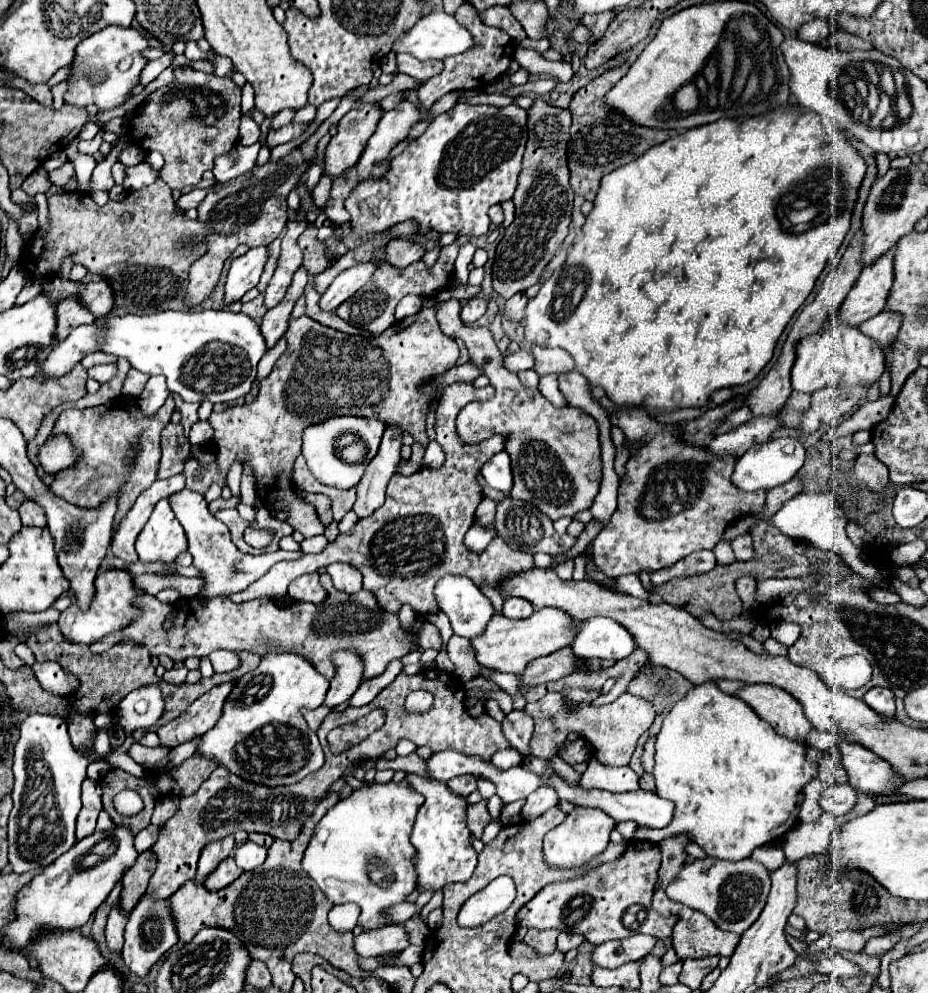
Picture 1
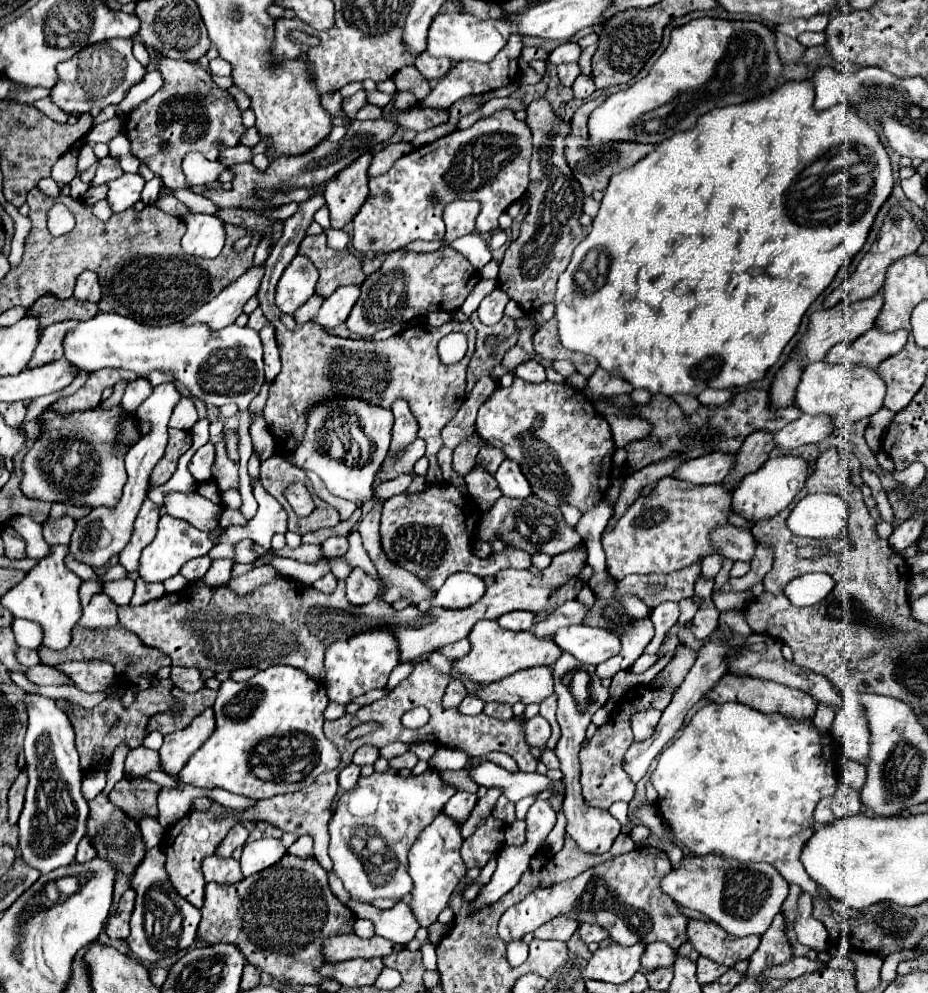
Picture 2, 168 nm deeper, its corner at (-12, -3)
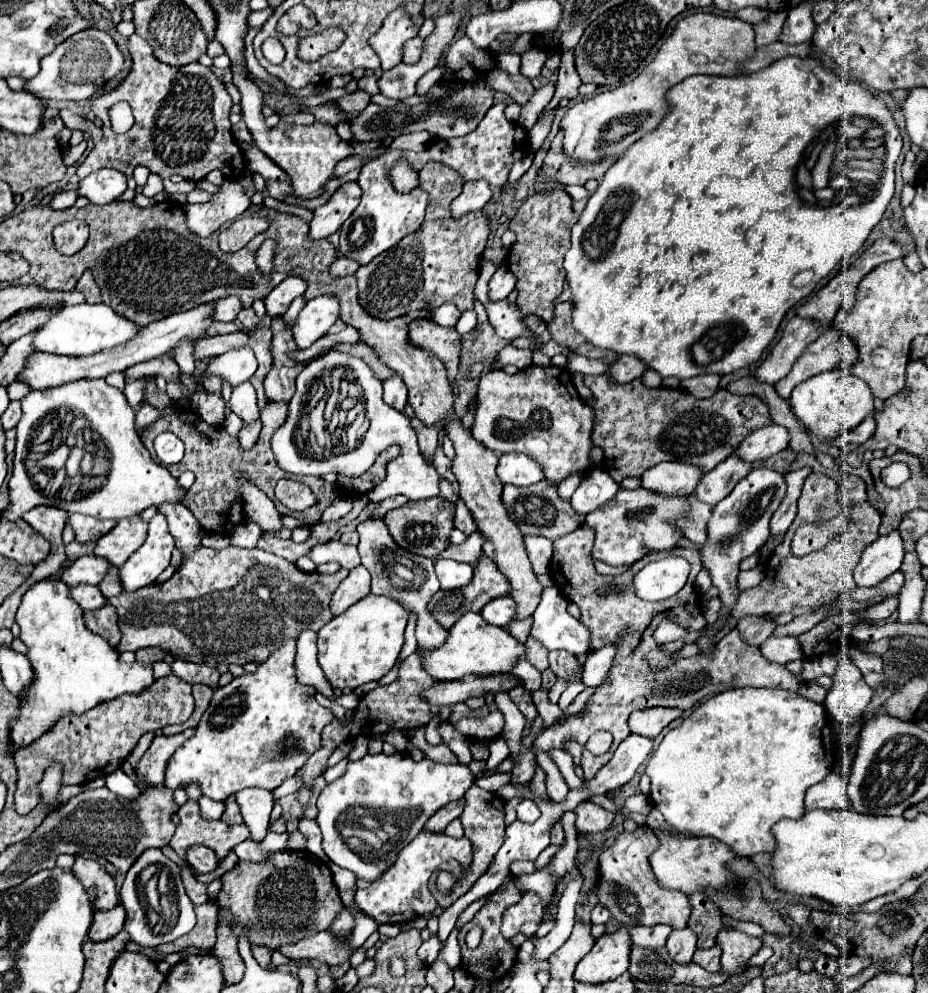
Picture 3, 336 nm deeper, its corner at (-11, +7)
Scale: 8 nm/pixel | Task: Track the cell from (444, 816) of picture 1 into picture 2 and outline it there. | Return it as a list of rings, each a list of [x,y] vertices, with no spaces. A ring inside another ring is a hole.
[[[440,814],[414,842],[414,846],[408,852],[408,874],[414,880],[412,888],[412,902],[408,904],[414,918],[420,926],[430,926],[436,922],[438,914],[448,906],[450,894],[456,888],[456,884],[464,878],[466,866],[460,856],[460,826],[448,818],[446,814]]]

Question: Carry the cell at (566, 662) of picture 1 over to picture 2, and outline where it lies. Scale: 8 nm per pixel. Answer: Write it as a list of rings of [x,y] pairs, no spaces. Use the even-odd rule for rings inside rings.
[[[536,666],[520,670],[508,678],[502,678],[500,682],[478,686],[470,694],[484,702],[540,704],[546,696],[552,694],[552,668]]]

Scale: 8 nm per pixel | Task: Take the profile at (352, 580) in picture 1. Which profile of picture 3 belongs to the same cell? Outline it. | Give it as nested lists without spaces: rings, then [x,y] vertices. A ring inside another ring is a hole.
[[[361,564],[349,572],[349,576],[339,584],[331,600],[331,612],[337,616],[353,606],[357,600],[371,594],[371,574]]]

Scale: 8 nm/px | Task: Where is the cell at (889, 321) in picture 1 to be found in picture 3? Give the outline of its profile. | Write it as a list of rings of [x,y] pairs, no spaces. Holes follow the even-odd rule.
[[[828,330],[803,352],[799,362],[795,362],[791,374],[787,374],[783,380],[779,380],[775,384],[775,390],[781,398],[789,398],[791,390],[799,382],[803,382],[819,372],[839,368],[841,364],[845,370],[849,370],[857,362],[857,356],[859,356],[859,352],[853,342],[849,342],[838,330]]]

